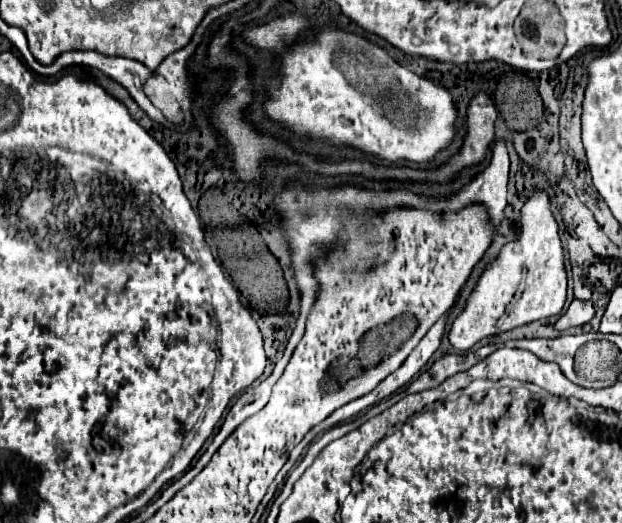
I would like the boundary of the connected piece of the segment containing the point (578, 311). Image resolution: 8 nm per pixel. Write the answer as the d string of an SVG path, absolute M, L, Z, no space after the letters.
M572 300L568 310L558 318L556 330L566 330L572 326L582 326L594 318L596 310L590 300Z

